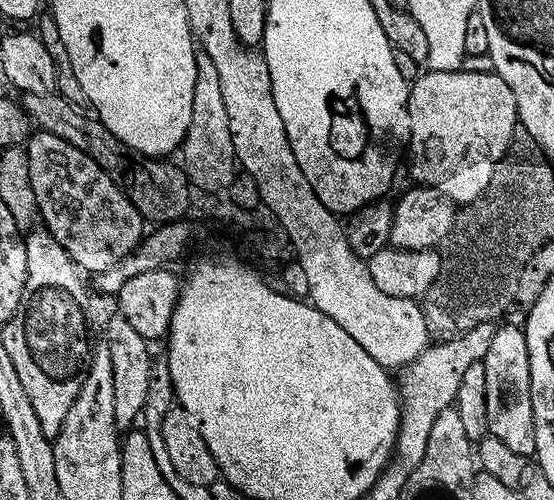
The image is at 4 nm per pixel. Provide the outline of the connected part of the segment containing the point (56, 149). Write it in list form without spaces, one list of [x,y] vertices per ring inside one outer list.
[[[43,131],[40,137],[30,144],[27,143],[26,149],[31,186],[36,194],[39,215],[52,236],[83,273],[104,274],[139,248],[148,230],[148,223],[140,214],[135,201],[125,189],[123,191],[116,184],[116,178],[111,173],[98,166],[90,156],[51,132]]]

